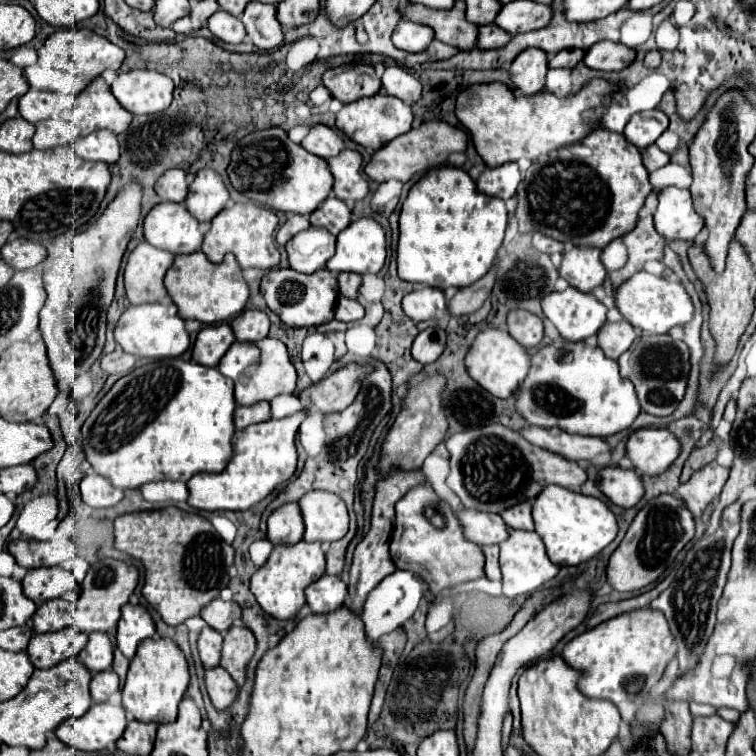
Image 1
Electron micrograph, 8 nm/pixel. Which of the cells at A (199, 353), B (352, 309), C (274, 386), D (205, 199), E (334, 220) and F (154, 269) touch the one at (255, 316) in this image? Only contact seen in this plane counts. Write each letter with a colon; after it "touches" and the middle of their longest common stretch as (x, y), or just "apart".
A: touches (232, 331)
B: apart
C: touches (250, 341)
D: apart
E: apart
F: apart

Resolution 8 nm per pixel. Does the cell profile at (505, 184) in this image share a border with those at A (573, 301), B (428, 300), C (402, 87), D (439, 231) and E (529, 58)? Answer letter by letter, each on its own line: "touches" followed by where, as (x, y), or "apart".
A: apart
B: apart
C: apart
D: touches (487, 194)
E: apart

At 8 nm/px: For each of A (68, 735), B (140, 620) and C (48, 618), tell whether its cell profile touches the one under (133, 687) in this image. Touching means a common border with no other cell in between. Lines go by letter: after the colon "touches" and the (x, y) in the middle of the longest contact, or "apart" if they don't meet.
A: touches (125, 711)
B: touches (140, 642)
C: apart

